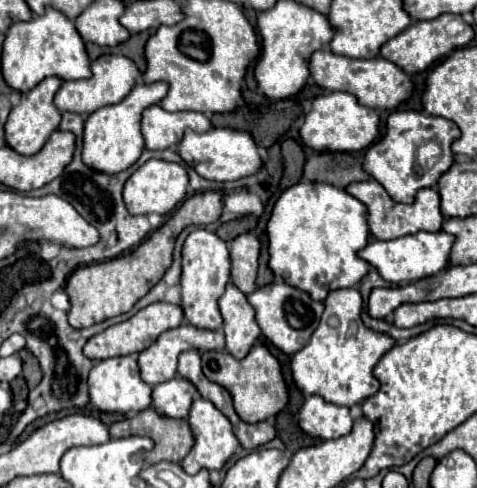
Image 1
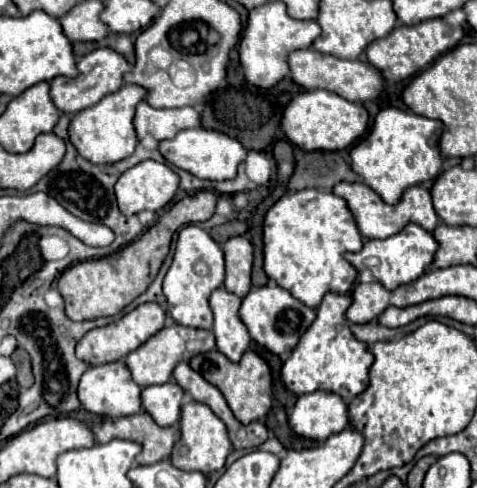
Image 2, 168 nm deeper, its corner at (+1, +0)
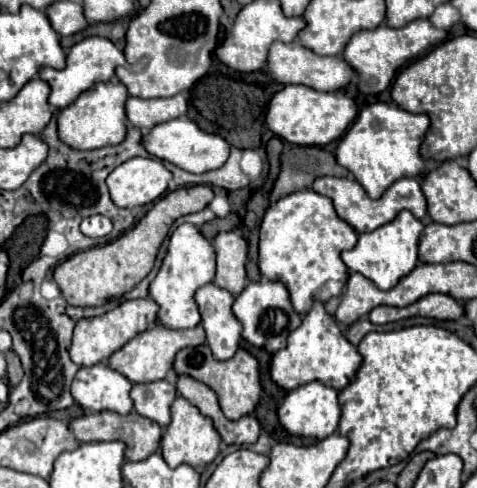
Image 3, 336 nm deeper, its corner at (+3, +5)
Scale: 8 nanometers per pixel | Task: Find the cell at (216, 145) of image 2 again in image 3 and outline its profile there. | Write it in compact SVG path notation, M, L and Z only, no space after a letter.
M187 116L169 120L165 124L157 124L147 136L143 136L143 146L151 156L169 160L171 164L175 164L187 172L193 172L193 174L211 172L211 170L221 168L221 164L225 164L225 160L229 158L229 152L231 152L231 146L227 140L223 140L219 134L209 134L209 132L201 130Z

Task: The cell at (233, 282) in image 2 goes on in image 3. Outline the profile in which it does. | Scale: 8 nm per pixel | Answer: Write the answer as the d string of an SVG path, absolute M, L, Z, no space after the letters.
M221 232L213 240L217 252L217 274L213 284L231 292L233 296L241 294L247 286L245 262L247 262L247 240L241 232Z

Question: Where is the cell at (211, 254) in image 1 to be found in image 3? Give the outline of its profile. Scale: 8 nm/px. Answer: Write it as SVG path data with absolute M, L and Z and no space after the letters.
M181 224L173 230L161 270L149 286L149 296L159 304L157 322L167 328L195 328L201 322L201 314L193 296L197 288L215 278L215 256L213 244L199 232L197 226Z

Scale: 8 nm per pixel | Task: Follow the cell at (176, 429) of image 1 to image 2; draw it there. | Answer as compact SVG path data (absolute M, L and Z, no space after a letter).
M137 413L131 417L107 419L91 427L97 443L107 443L111 439L129 439L139 443L143 449L137 455L139 465L153 465L157 461L169 459L175 441L181 437L179 425L159 427L149 413Z

